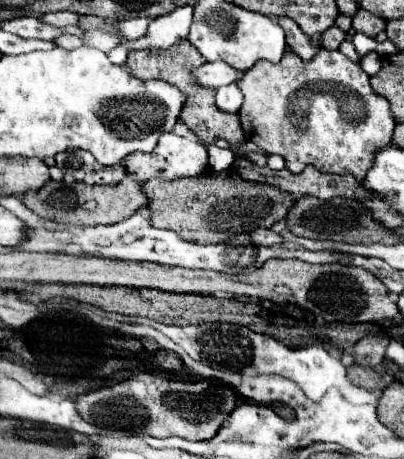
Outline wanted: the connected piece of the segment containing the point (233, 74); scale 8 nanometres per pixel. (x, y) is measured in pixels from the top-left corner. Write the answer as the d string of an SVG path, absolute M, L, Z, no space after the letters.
M214 61L214 63L204 63L200 67L196 67L192 71L194 75L194 81L200 85L200 87L210 87L210 89L218 89L222 85L228 85L228 83L234 83L238 81L240 73L236 69L232 69L228 63L224 61Z

